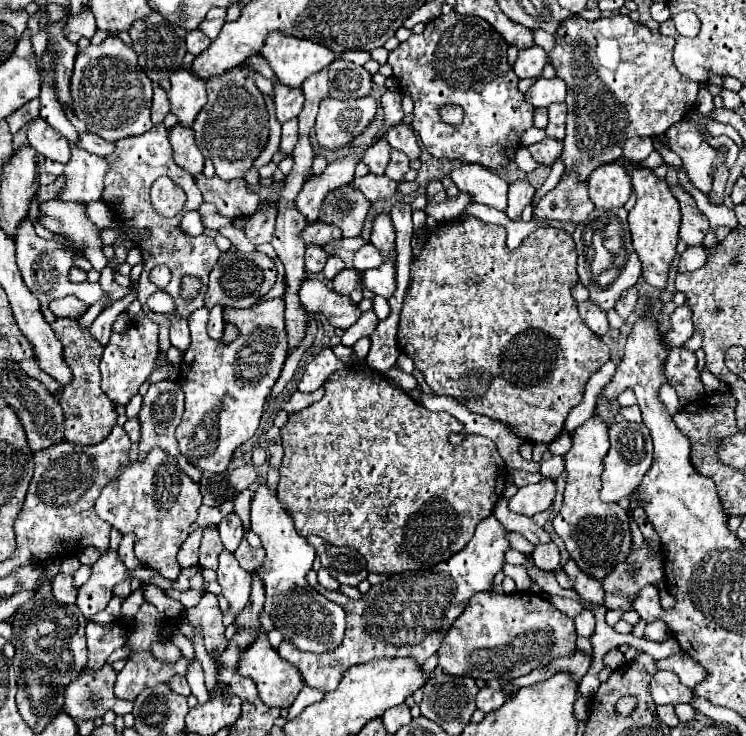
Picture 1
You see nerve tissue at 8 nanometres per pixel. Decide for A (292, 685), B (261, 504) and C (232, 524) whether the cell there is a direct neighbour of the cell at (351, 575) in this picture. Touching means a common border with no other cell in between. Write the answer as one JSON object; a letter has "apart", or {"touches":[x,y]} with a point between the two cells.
{"A":"apart","B":{"touches":[311,545]},"C":"apart"}

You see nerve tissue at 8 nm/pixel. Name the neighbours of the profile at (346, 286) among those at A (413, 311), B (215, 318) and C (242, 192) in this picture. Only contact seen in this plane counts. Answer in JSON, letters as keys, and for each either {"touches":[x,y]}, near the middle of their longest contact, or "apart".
{"A":"apart","B":"apart","C":"apart"}

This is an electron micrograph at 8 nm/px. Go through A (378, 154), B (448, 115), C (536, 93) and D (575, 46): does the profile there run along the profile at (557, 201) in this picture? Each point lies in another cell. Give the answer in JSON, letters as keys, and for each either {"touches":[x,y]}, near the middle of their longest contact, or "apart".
{"A":"apart","B":"apart","C":"apart","D":{"touches":[575,177]}}

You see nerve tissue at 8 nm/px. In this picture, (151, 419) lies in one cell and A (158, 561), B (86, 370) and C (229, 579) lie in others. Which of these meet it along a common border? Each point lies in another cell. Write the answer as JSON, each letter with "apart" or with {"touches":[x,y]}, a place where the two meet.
{"A":{"touches":[175,459]},"B":"apart","C":"apart"}

